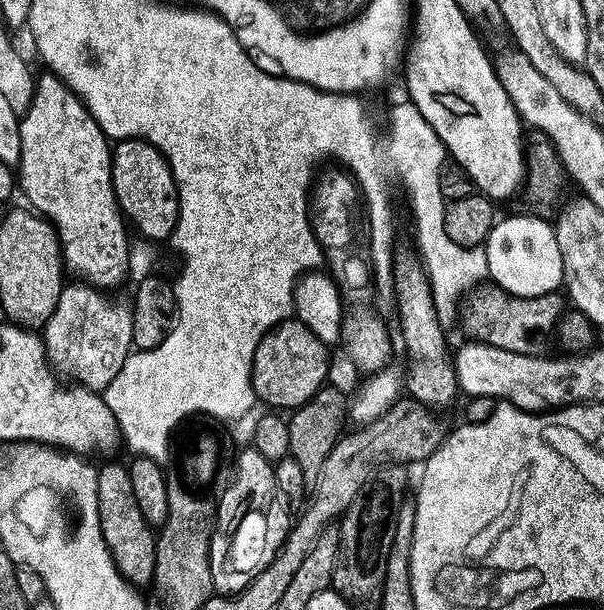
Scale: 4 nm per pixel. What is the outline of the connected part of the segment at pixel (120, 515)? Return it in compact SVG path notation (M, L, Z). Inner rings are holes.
M124 462L110 463L98 472L98 496L100 497L100 525L104 533L106 547L119 573L127 583L133 583L139 589L146 589L153 584L157 565L157 547L155 528L140 513L136 502L136 492L132 485L129 466Z

